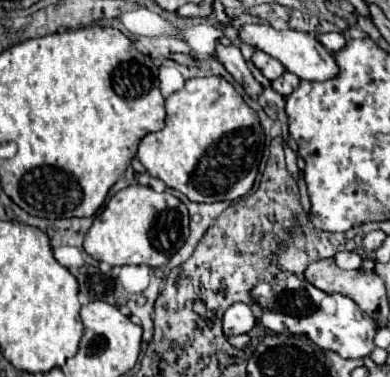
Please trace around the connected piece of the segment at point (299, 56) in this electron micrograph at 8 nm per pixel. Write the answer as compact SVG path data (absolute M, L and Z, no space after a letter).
M246 24L240 30L240 38L254 46L256 50L264 50L272 58L278 58L288 72L294 72L298 78L308 82L324 82L338 76L338 64L334 62L332 52L328 52L314 34L308 32L296 32L296 30L274 30L268 24Z

